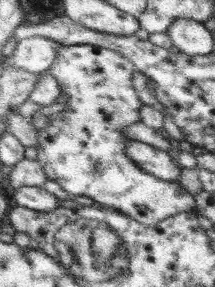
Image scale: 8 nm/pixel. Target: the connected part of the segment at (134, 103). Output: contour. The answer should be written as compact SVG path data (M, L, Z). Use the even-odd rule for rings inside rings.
M64 45L50 72L59 80L64 94L67 94L67 108L51 116L51 123L39 131L38 159L44 165L50 179L58 182L68 193L88 196L106 208L123 212L146 226L156 226L160 222L196 210L194 194L179 185L177 181L167 181L146 172L129 155L130 138L125 129L142 122L140 110L144 101L134 88L134 77L138 67L127 55L119 51L94 45Z

